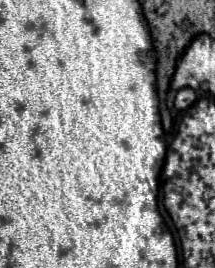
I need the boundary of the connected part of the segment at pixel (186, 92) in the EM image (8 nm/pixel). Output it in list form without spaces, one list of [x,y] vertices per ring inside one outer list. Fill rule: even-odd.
[[[190,87],[180,89],[178,95],[176,95],[176,107],[178,109],[188,109],[194,101],[196,101],[196,95],[194,95],[194,91]]]

